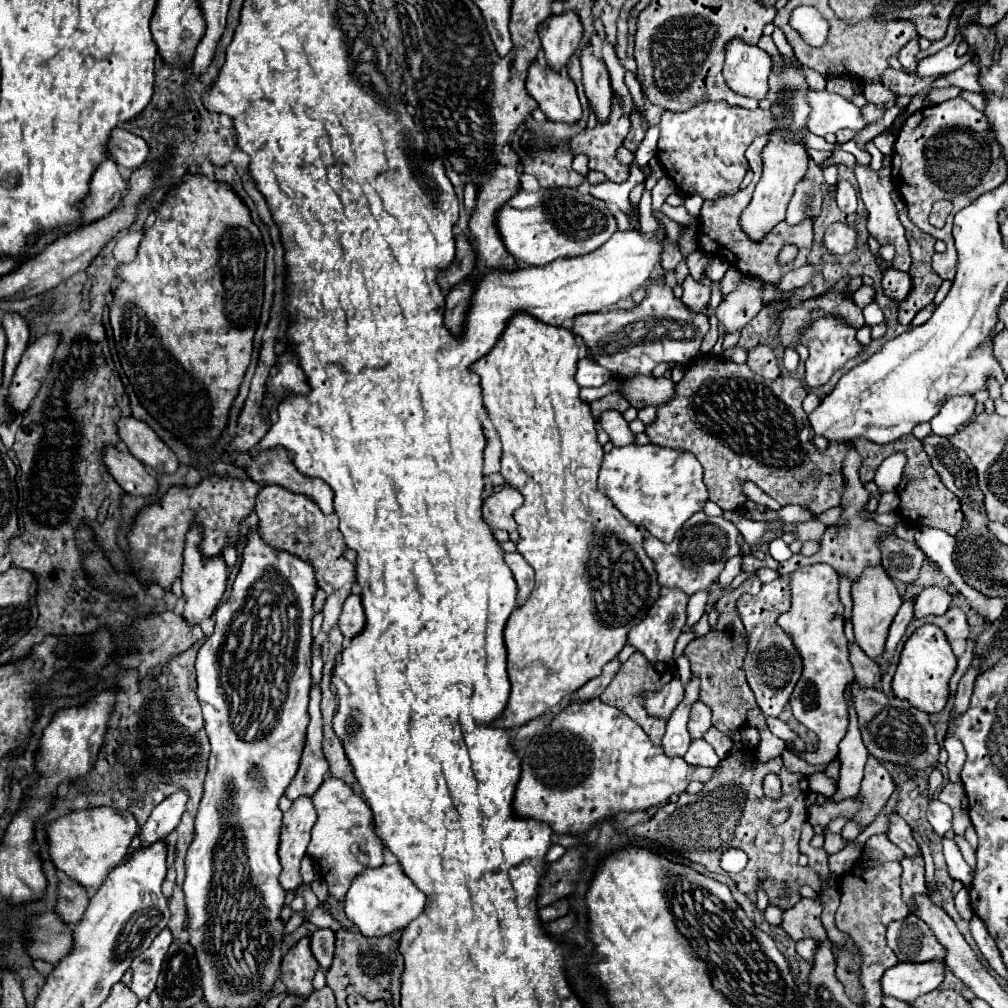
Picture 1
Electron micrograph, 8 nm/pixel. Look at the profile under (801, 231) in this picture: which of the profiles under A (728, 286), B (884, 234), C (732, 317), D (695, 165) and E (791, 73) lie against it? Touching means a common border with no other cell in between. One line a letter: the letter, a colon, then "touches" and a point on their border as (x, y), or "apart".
A: touches (737, 269)
B: apart
C: touches (755, 276)
D: touches (747, 149)
E: touches (751, 199)

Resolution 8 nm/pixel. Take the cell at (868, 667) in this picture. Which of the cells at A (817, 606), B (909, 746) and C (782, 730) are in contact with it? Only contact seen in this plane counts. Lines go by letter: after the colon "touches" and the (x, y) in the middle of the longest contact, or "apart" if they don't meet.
A: touches (850, 663)
B: touches (864, 687)
C: apart

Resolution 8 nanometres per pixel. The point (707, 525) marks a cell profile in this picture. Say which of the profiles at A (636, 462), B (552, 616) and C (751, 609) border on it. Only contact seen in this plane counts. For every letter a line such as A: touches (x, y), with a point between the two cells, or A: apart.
A: touches (676, 532)
B: touches (652, 561)
C: apart

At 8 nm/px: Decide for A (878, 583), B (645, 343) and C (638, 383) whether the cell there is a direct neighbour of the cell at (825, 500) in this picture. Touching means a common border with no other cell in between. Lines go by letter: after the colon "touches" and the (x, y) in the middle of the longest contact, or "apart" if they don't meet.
A: apart
B: touches (692, 359)
C: touches (671, 399)

